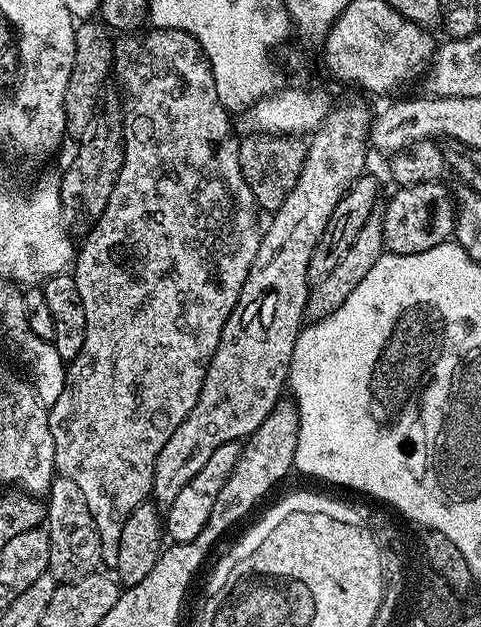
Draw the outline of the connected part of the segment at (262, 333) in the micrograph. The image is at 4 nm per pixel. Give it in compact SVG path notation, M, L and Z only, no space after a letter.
M360 103L333 106L324 122L311 132L298 185L290 189L286 201L271 216L272 224L261 234L258 257L254 257L240 300L222 329L218 349L202 381L202 393L156 458L151 496L161 510L167 511L183 486L202 471L202 465L214 457L214 449L247 440L281 402L294 345L306 323L310 257L330 213L334 213L334 205L354 180L365 174L366 140L373 118L373 112Z

